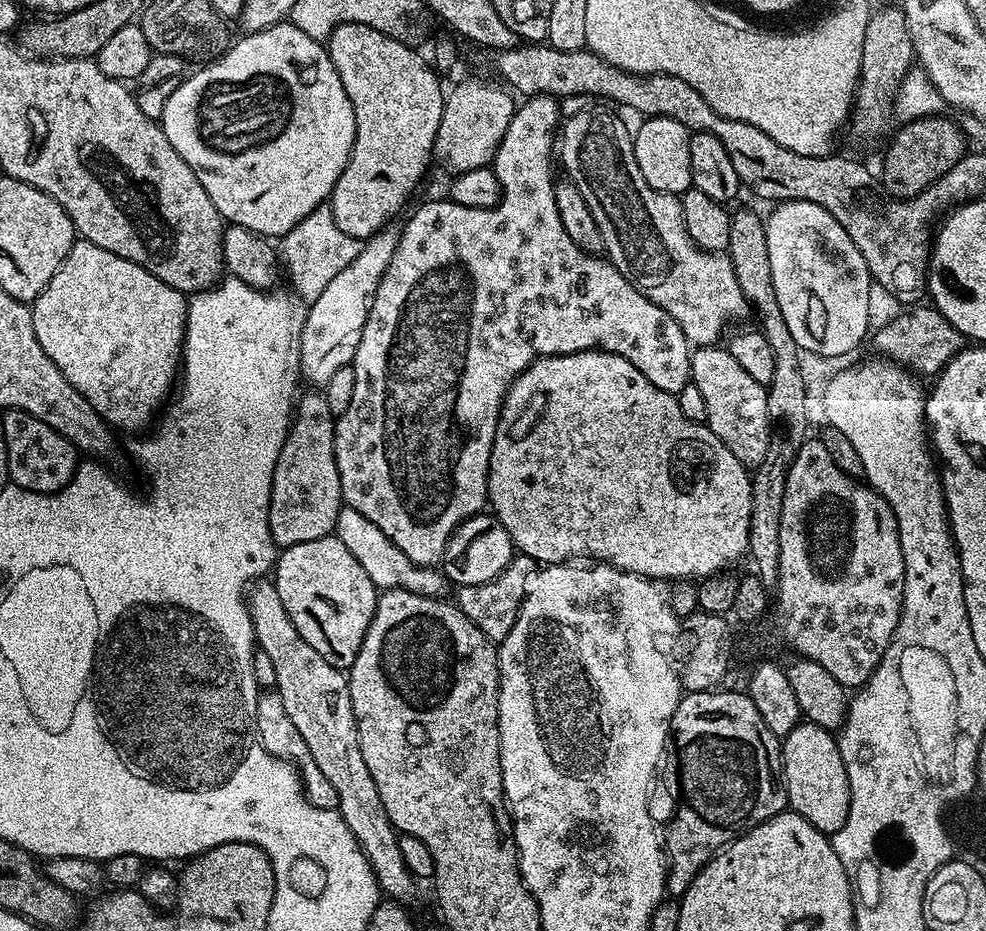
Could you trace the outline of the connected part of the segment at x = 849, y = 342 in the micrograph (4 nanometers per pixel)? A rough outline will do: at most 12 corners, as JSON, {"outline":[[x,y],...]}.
{"outline":[[767,213],[782,318],[805,353],[870,332],[874,281],[834,214]]}

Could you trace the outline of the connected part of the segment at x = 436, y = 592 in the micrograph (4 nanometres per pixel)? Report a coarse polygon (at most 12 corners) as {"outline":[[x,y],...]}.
{"outline":[[341,507],[334,535],[378,590],[437,598],[450,581],[410,562],[370,518]]}

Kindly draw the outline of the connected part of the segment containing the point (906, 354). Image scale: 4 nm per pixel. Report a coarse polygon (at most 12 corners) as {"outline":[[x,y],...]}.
{"outline":[[912,306],[870,344],[932,378],[966,347],[934,306]]}

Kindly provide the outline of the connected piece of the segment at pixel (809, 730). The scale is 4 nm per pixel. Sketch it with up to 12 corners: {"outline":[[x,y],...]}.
{"outline":[[800,723],[782,740],[791,811],[831,834],[850,782],[837,737]]}

